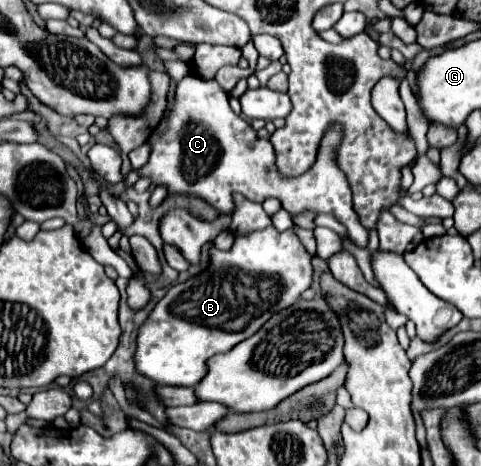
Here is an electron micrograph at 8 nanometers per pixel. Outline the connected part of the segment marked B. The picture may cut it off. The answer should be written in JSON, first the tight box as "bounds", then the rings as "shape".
{"bounds":[134,227,312,387],"shape":[[[266,227],[266,229],[254,231],[254,233],[246,235],[246,237],[238,237],[238,239],[234,241],[234,247],[232,247],[230,251],[212,249],[212,263],[210,263],[210,267],[208,267],[204,273],[200,273],[198,277],[192,277],[192,279],[186,281],[186,283],[174,285],[174,287],[154,305],[154,309],[152,309],[150,315],[148,315],[148,319],[146,319],[144,325],[140,327],[138,339],[136,339],[136,353],[134,353],[134,367],[136,367],[136,371],[138,371],[140,375],[156,381],[158,385],[194,387],[194,385],[204,377],[204,373],[206,373],[206,359],[210,359],[210,357],[216,355],[216,353],[226,353],[226,351],[230,351],[236,343],[240,343],[240,341],[244,341],[246,337],[254,335],[254,333],[262,327],[264,321],[268,321],[276,311],[280,311],[280,309],[284,309],[284,307],[290,307],[290,305],[300,297],[300,293],[310,287],[310,283],[312,283],[312,263],[310,263],[310,259],[312,259],[312,257],[308,255],[308,251],[304,251],[302,243],[296,239],[296,235],[294,235],[292,229],[286,229],[286,231],[278,233],[274,227]]]}

